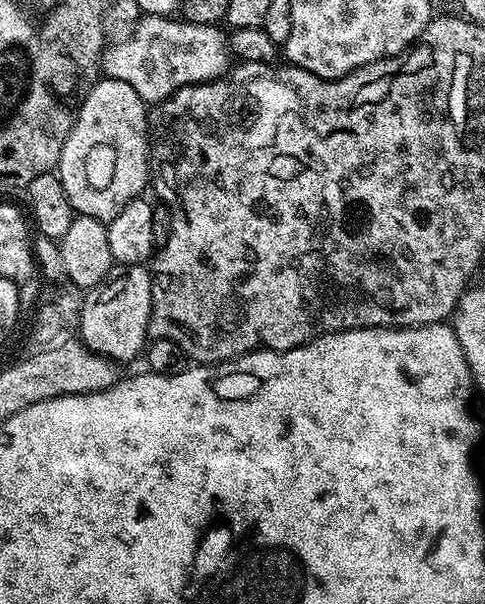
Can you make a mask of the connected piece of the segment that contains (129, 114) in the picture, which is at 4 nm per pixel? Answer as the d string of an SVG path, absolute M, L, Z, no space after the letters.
M104 77L86 95L76 113L76 122L62 147L58 176L66 191L66 199L70 199L73 210L79 216L93 217L105 223L113 221L126 207L126 203L137 200L140 193L150 181L150 130L148 128L149 110L146 103L130 87L130 83L115 81L112 77Z

